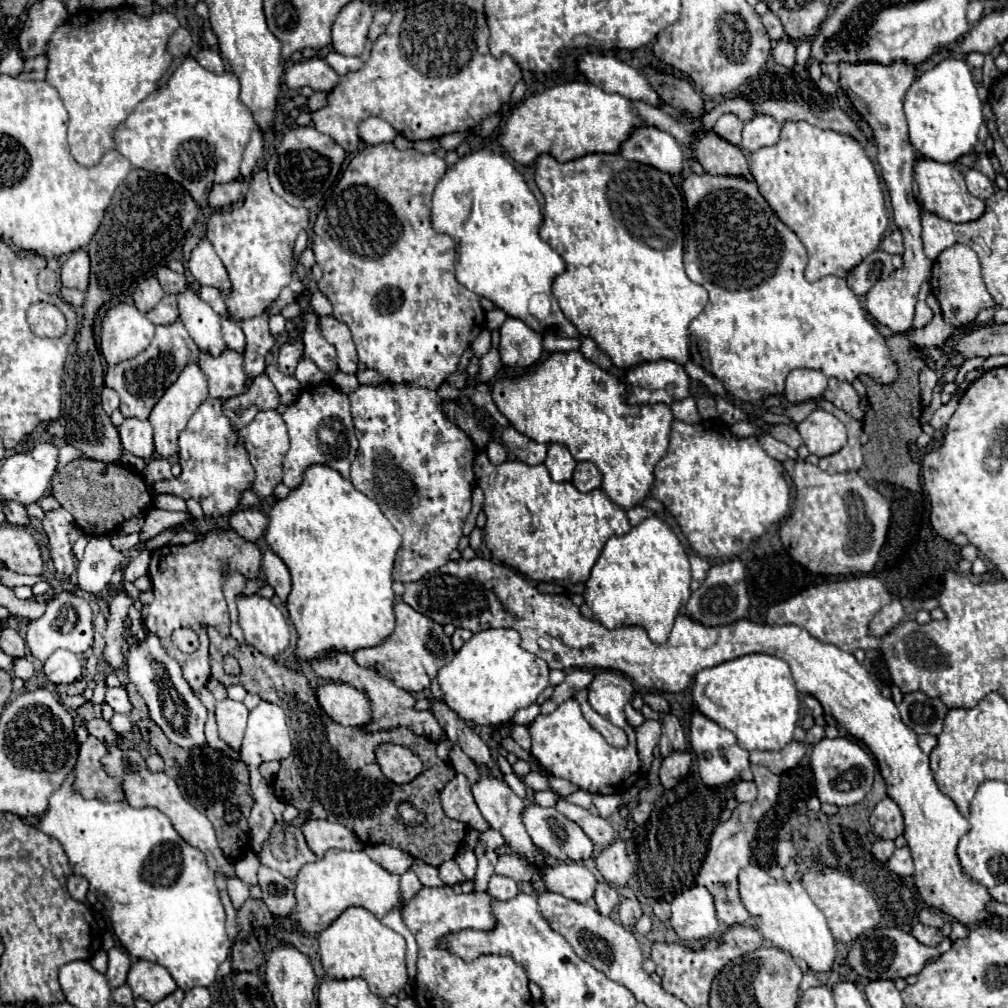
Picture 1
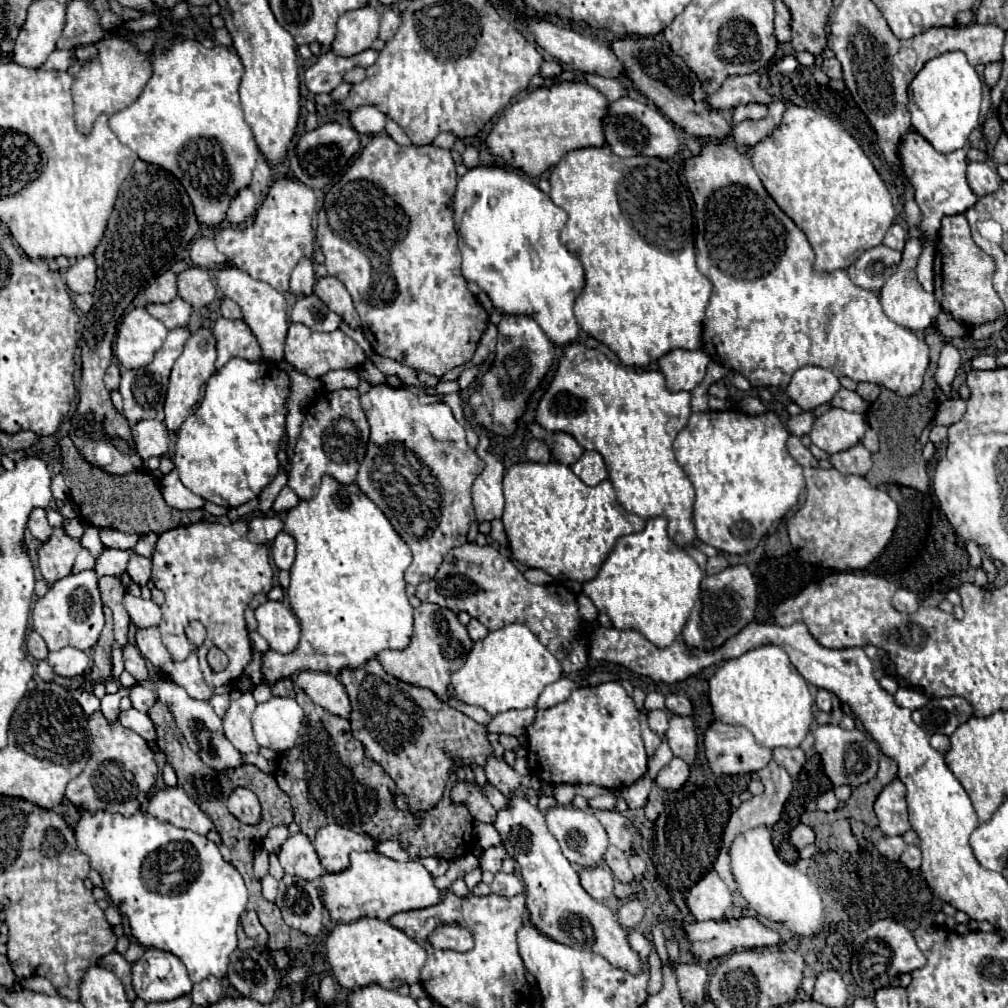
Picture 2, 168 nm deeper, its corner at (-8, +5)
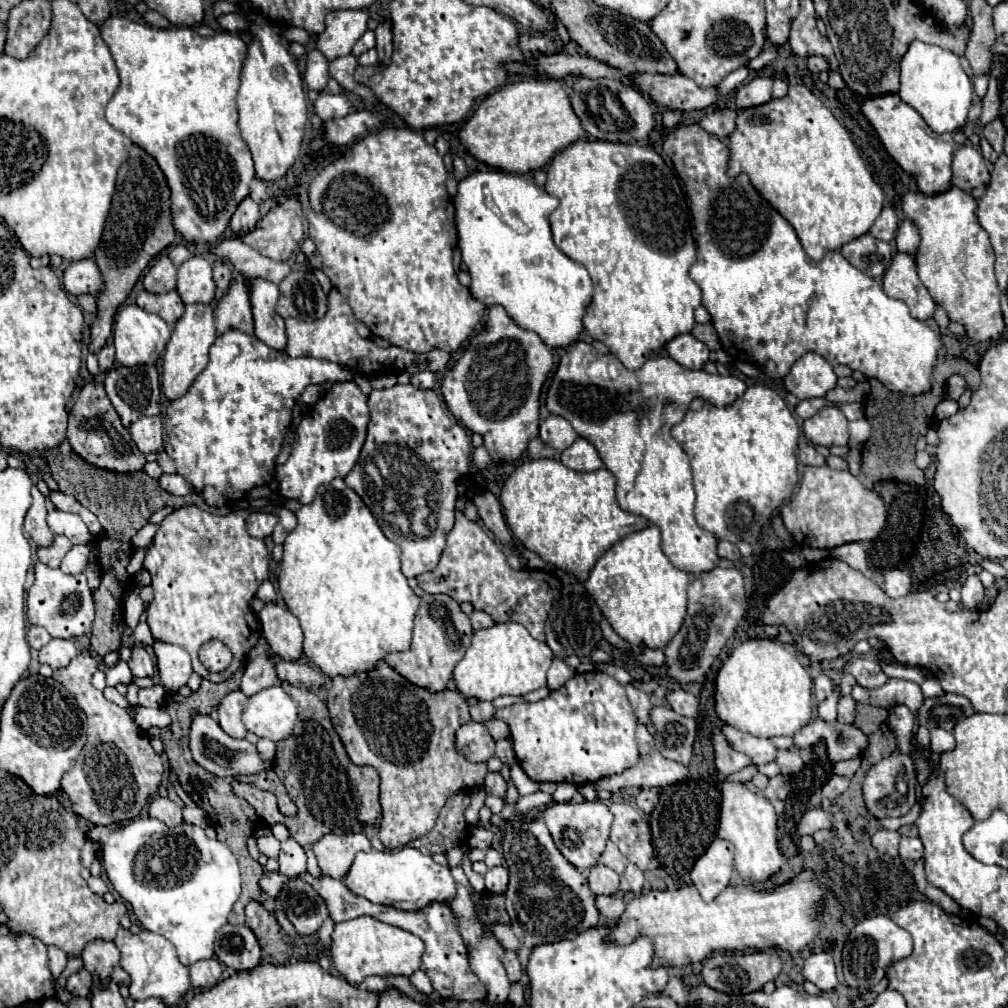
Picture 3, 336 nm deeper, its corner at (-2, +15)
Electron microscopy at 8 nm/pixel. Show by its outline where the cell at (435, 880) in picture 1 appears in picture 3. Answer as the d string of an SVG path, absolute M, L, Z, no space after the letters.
M456 884L456 898L450 902L454 914L460 918L460 934L466 940L466 944L470 946L470 966L472 970L478 974L478 978L486 984L488 988L488 1002L490 1004L506 1004L508 1000L508 978L506 978L506 970L502 966L502 956L504 956L504 948L500 946L500 942L494 938L492 932L488 932L476 918L474 912L474 904L470 898L470 890L468 886Z

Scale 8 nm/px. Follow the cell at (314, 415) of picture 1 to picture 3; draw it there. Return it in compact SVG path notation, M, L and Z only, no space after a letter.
M334 382L328 392L300 420L296 440L292 444L292 454L286 464L276 468L280 494L284 498L294 498L300 504L310 504L320 484L326 484L334 478L344 478L354 468L360 456L360 448L366 438L366 426L366 396L354 382Z

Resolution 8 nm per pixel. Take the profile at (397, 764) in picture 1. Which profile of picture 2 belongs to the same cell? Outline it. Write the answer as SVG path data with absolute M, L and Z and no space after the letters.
M376 658L370 660L364 668L344 670L340 674L340 682L344 684L344 690L352 702L352 712L350 712L352 734L356 740L360 740L364 744L366 756L372 762L380 764L388 772L388 776L396 782L394 804L398 810L408 810L414 816L422 818L424 812L432 810L442 800L442 792L448 782L448 776L450 776L450 772L458 770L458 766L460 766L458 762L464 762L470 766L476 764L476 766L484 768L488 756L492 756L492 752L494 752L494 748L488 740L486 726L474 722L466 714L448 706L434 692L396 680L382 668L382 664Z

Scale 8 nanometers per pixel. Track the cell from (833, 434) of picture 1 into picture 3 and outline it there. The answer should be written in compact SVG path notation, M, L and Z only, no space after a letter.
M824 406L802 424L804 434L818 446L846 446L848 420L838 406Z

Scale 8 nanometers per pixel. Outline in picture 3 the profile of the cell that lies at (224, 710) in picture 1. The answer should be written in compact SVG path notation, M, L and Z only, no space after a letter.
M234 690L222 698L222 706L218 706L220 714L220 726L222 730L232 738L246 738L246 726L242 724L240 716L244 710L244 704L248 702L248 696L242 690Z

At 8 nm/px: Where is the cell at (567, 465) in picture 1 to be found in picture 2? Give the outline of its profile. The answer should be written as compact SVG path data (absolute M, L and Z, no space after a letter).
M554 432L552 434L552 452L554 452L554 458L566 466L574 464L584 448L572 438L572 434L566 434L566 432Z

